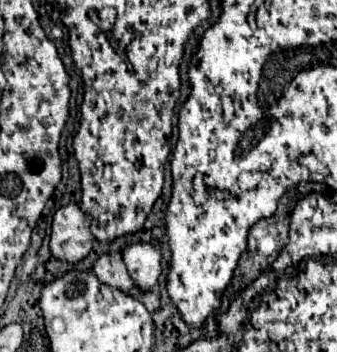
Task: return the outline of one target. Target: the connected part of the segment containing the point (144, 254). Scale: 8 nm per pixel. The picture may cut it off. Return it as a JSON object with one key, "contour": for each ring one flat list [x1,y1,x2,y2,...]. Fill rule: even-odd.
{"contour":[[130,243,122,249,130,277,142,287,152,289,162,273,162,253,152,243]]}

